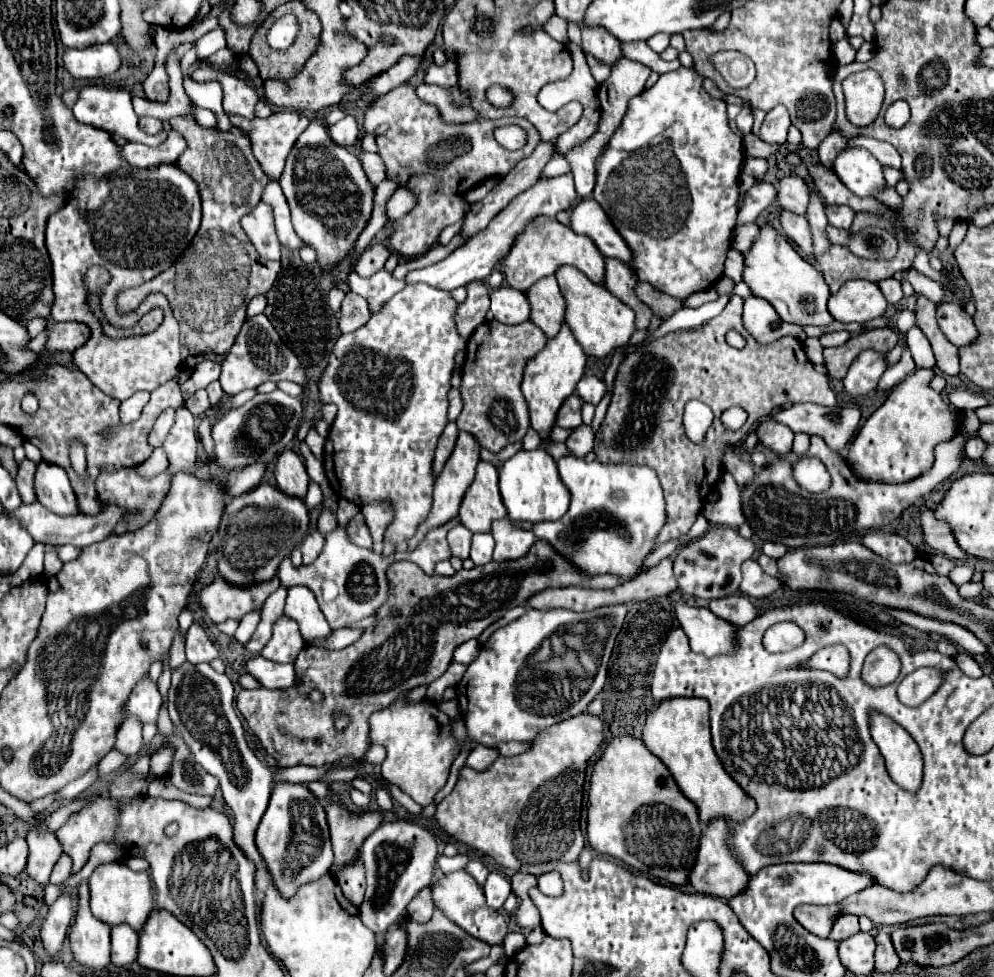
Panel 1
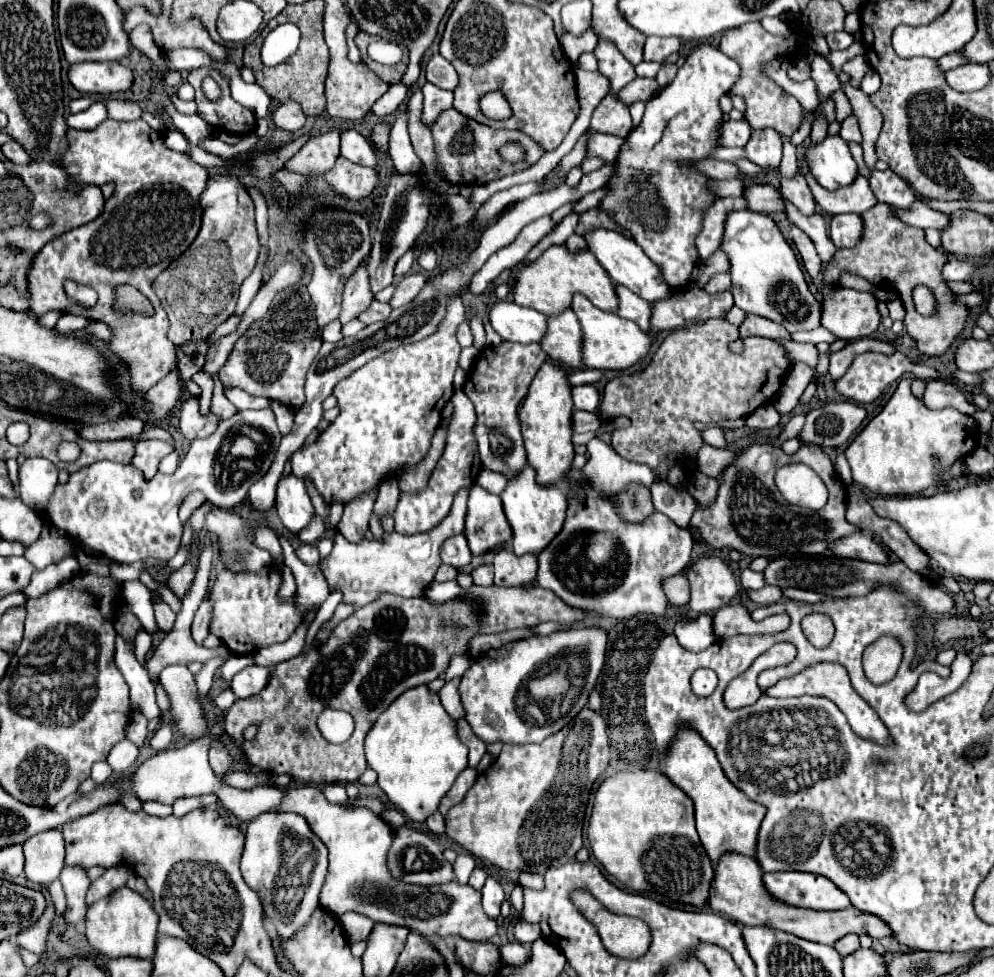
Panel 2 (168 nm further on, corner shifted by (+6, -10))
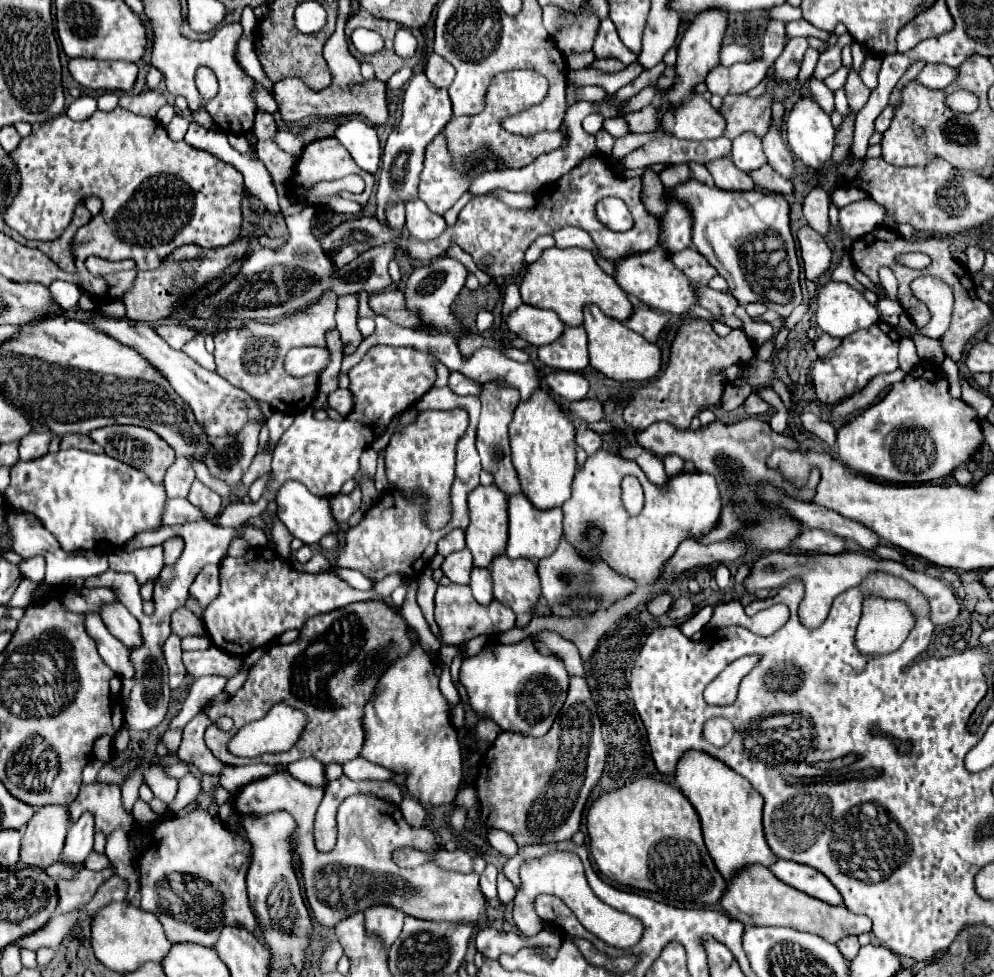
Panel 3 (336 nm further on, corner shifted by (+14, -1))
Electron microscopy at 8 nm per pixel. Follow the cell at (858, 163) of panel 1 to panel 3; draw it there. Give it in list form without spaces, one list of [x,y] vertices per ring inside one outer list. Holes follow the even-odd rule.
[[[800,97],[786,115],[786,139],[790,151],[810,169],[820,171],[828,161],[834,143],[830,115],[808,97]]]

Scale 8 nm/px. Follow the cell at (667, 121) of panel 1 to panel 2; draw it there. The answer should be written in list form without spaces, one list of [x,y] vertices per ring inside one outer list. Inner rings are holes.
[[[710,44],[696,46],[688,56],[684,66],[678,70],[672,84],[660,90],[648,100],[644,116],[636,128],[630,130],[624,144],[620,146],[616,158],[616,170],[606,184],[606,196],[600,202],[600,210],[606,212],[620,228],[628,230],[634,242],[644,250],[644,254],[660,268],[662,278],[672,290],[688,286],[690,274],[696,268],[700,256],[696,250],[696,236],[702,232],[704,212],[718,200],[718,194],[710,188],[710,176],[702,174],[694,164],[706,160],[720,146],[722,132],[722,110],[718,106],[720,96],[730,92],[730,88],[740,78],[740,66],[736,60],[722,54]]]

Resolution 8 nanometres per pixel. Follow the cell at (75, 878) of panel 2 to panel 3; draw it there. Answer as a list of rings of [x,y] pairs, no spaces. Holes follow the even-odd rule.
[[[88,811],[70,825],[62,855],[70,865],[74,863],[84,865],[84,859],[92,851],[92,845],[94,845],[94,815]]]

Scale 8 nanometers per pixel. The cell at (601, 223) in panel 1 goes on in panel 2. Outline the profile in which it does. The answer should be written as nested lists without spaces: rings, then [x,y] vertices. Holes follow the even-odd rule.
[[[596,228],[596,230],[590,230],[588,234],[584,234],[584,240],[586,240],[588,250],[596,256],[600,266],[612,278],[612,282],[630,288],[634,294],[638,294],[640,298],[644,298],[648,302],[654,302],[654,300],[660,300],[660,298],[666,298],[668,294],[672,294],[668,284],[660,278],[658,266],[630,238],[626,238],[626,236],[622,236],[622,234],[614,232],[614,230],[600,230],[600,228]]]

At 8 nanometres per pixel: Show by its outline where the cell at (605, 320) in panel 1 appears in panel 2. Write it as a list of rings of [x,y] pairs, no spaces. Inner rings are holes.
[[[574,294],[572,310],[580,320],[582,326],[582,364],[584,368],[604,368],[604,370],[626,370],[640,362],[648,348],[650,336],[642,332],[634,322],[620,318],[614,312],[604,312],[596,308],[588,298],[582,294]]]

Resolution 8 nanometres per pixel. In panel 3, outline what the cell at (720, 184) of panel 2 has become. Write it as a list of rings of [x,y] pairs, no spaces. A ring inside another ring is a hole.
[[[670,163],[668,169],[664,169],[660,173],[660,179],[662,179],[666,189],[672,189],[674,185],[690,179],[690,169],[688,169],[686,163]]]

